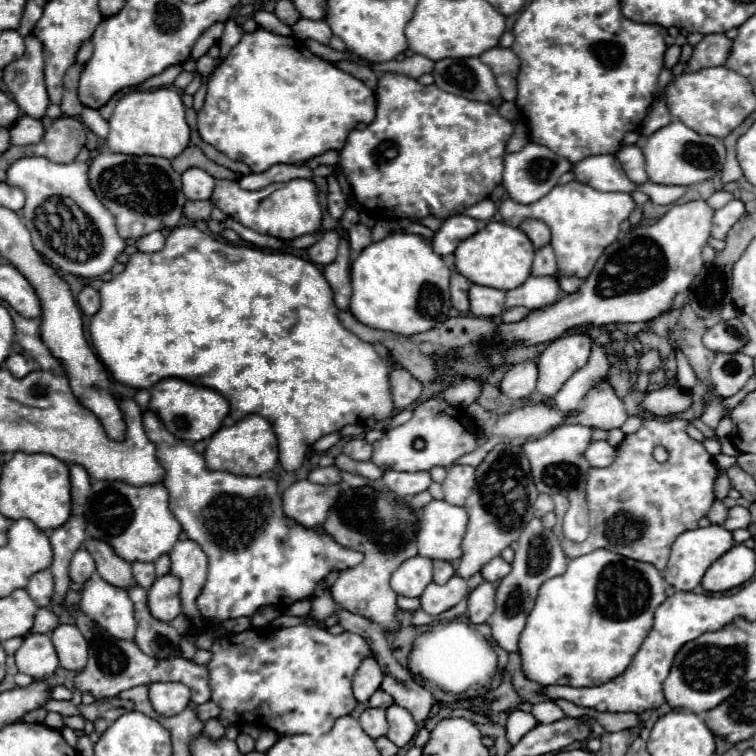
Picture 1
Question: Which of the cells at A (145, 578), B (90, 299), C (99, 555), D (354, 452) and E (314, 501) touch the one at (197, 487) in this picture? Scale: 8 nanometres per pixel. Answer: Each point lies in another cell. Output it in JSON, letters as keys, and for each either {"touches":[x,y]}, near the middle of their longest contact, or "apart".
{"A":"apart","B":"apart","C":"apart","D":"apart","E":{"touches":[292,517]}}

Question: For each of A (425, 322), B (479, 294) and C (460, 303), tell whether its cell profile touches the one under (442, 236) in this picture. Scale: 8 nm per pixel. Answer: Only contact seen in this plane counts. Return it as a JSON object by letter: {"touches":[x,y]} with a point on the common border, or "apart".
{"A":{"touches":[435,251]},"B":"apart","C":"apart"}

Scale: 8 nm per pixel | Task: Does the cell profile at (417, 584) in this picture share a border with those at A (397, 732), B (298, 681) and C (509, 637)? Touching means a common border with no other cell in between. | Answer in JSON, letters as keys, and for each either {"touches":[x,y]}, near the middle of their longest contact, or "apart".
{"A":"apart","B":"apart","C":"apart"}

